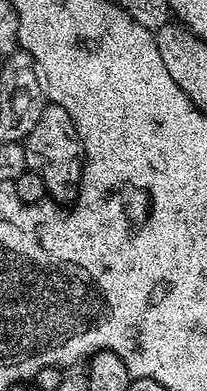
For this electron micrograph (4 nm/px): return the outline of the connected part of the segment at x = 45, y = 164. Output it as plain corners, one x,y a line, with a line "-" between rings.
48,102
43,108
41,117
25,140
27,149
27,166
44,178
48,196
56,202
74,202
78,195
79,181
83,177
83,143
79,140
73,117
61,109
61,105

